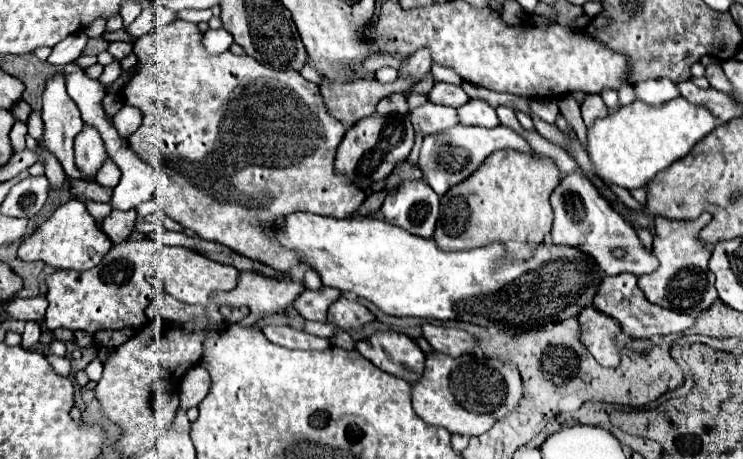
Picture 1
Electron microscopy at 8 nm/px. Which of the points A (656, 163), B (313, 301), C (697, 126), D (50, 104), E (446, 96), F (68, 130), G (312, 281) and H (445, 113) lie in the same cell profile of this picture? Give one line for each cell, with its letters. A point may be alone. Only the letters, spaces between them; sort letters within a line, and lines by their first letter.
A C
B
D F
E
G
H

